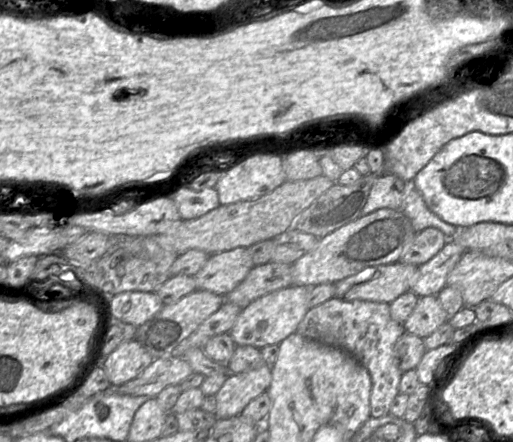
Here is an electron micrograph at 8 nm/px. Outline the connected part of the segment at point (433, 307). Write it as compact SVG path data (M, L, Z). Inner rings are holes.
M436 295L419 297L411 315L403 323L405 332L425 339L447 322L447 315Z

